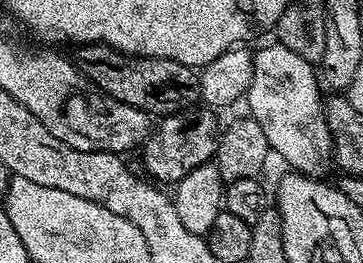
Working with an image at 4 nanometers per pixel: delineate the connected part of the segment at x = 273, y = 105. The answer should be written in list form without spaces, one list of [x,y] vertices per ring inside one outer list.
[[[277,41],[264,46],[252,55],[254,76],[246,95],[247,113],[266,132],[269,151],[284,162],[289,162],[293,171],[309,176],[324,176],[328,166],[333,165],[332,137],[324,119],[324,102],[320,98],[321,83],[313,63],[290,52]]]

